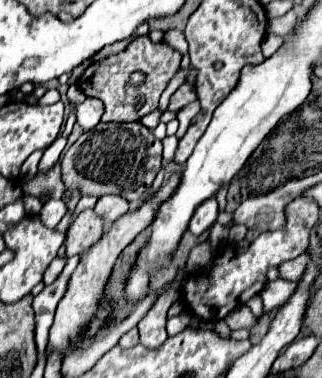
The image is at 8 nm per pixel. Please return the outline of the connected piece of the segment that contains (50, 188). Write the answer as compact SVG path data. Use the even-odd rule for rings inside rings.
M58 161L48 172L38 172L32 180L25 183L25 187L22 187L22 190L25 194L30 193L36 197L48 194L51 198L62 199L65 186L61 183L63 182L60 162Z

